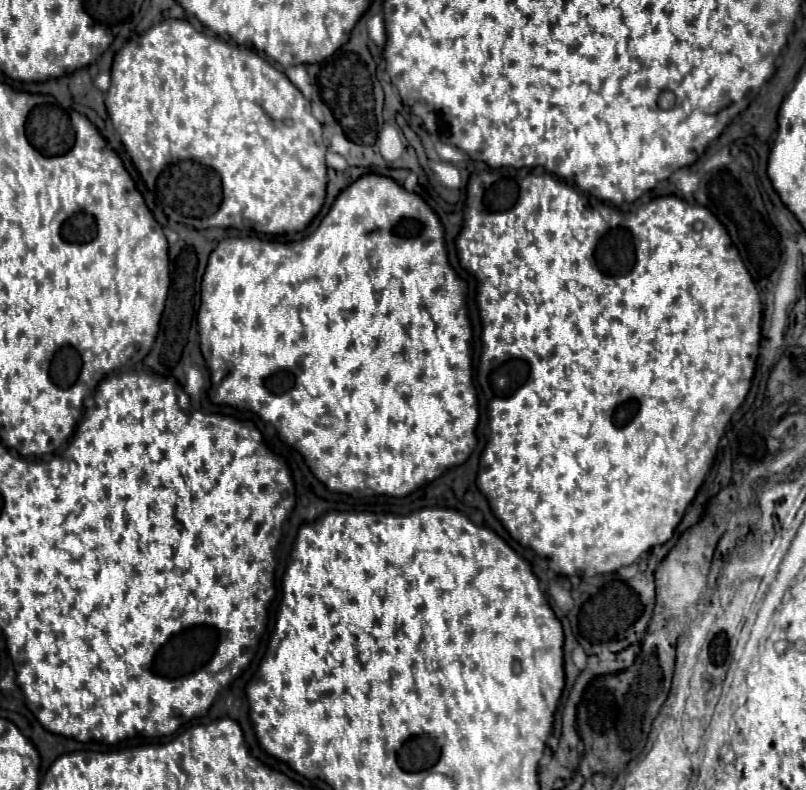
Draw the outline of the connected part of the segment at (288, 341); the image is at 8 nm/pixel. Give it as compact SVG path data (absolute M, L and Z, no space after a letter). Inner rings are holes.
M367 173L343 189L317 231L297 243L263 241L259 237L233 237L219 241L203 275L203 307L199 307L197 315L199 333L203 333L201 353L211 371L209 397L213 403L253 411L261 419L269 421L279 431L281 439L305 457L309 469L331 491L347 493L353 497L365 493L405 497L439 477L445 469L465 463L477 445L475 427L479 421L479 409L475 405L477 395L471 383L471 337L463 337L463 323L465 329L469 325L465 291L465 281L457 277L449 265L445 229L437 213L423 201L423 197L409 193L391 177Z

